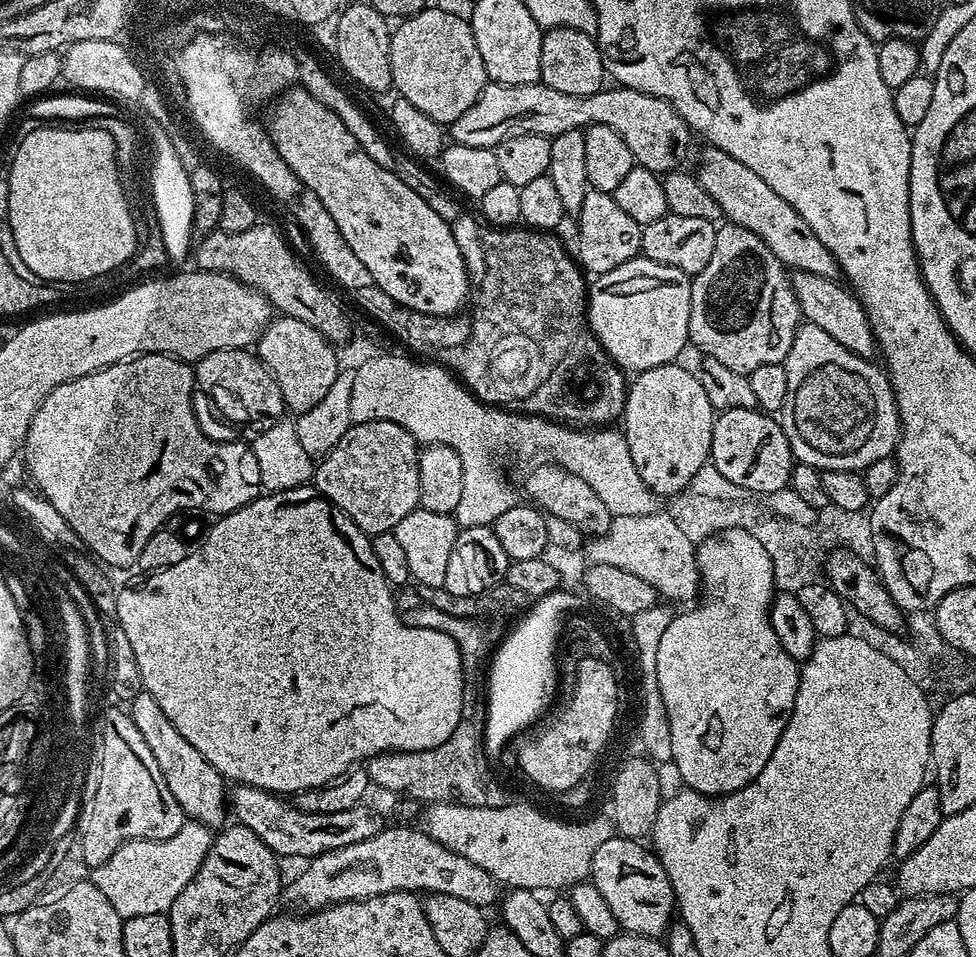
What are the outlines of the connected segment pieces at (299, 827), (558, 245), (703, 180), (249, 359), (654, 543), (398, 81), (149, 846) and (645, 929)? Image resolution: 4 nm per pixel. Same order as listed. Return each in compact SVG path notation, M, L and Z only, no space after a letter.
M236 784L230 792L230 812L235 823L246 826L270 846L277 857L304 856L311 858L321 856L324 852L338 850L338 846L354 846L354 842L362 842L366 838L374 838L382 827L380 816L372 808L357 806L350 810L338 810L338 814L310 814L299 812L287 799L277 793L267 792L258 786Z
M489 226L484 231L484 274L464 276L464 308L468 300L476 300L470 308L470 318L454 346L446 350L446 356L439 360L453 376L484 404L495 400L512 400L512 397L528 395L529 389L537 384L539 376L550 370L557 357L566 352L576 329L580 327L580 315L588 318L589 281L573 253L564 249L562 241L548 230L537 230L527 226L498 228Z
M708 146L705 149L704 165L695 169L694 175L700 181L702 190L706 190L706 194L710 194L718 202L725 221L758 234L789 270L831 278L837 275L836 256L826 250L822 238L814 234L806 218L802 218L802 214L798 214L798 210L794 210L794 206L786 202L786 198L781 198L777 192L770 190L770 186L766 186L766 182L762 182L762 178L758 178L758 174L750 170L750 166L742 166L738 158L726 154L721 148Z
M242 348L214 350L195 361L194 384L216 403L226 419L236 424L264 426L280 420L286 412L282 390L278 390L278 382L274 382L270 370L266 370L259 356Z
M662 510L648 515L620 515L613 517L610 530L604 536L591 537L584 551L588 562L618 566L654 586L664 599L690 600L699 593L700 568L696 560L696 544L679 529L671 513Z
M425 7L423 12L401 19L390 42L392 88L403 100L430 114L441 126L451 126L482 94L488 75L474 42L472 25L444 8Z
M188 820L169 840L128 840L102 866L91 869L90 879L102 894L106 894L110 906L124 920L138 918L138 914L167 913L168 907L182 894L186 882L198 874L202 858L212 845L213 829L197 820Z
M619 834L609 835L607 840L594 850L592 859L592 870L590 882L598 886L598 894L606 898L606 906L618 918L621 929L626 932L633 932L639 936L663 937L669 931L673 923L672 911L676 908L677 889L672 887L672 879L666 874L666 870L661 866L660 860L656 857L655 851L643 848L640 840L629 840L627 836Z

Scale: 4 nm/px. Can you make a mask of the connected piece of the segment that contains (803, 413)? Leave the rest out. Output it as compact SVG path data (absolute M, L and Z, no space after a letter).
M804 322L794 334L790 354L783 362L788 393L782 409L784 433L790 442L793 457L801 464L821 470L850 470L860 472L874 462L892 456L900 441L901 427L896 395L883 367L875 368L872 360L863 360L846 350L842 342L834 342L826 330Z

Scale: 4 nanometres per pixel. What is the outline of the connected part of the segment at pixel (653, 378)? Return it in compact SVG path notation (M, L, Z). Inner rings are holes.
M673 362L671 364L663 364L662 366L654 366L650 370L639 373L635 377L636 380L627 385L627 396L624 402L624 411L622 413L622 431L626 438L626 446L630 446L630 458L634 458L634 466L638 466L638 478L642 478L642 482L646 482L646 486L658 498L675 498L685 491L691 485L692 480L698 474L698 470L702 470L704 464L709 463L712 454L712 422L714 419L714 410L710 406L710 398L706 398L706 390L702 390L702 382L699 375L695 371L692 372L688 368L683 368L683 363Z

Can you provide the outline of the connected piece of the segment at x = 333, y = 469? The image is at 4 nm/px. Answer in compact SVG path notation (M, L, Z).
M389 420L353 424L346 434L315 465L314 487L338 510L342 510L368 537L395 530L420 503L420 454L416 439Z

